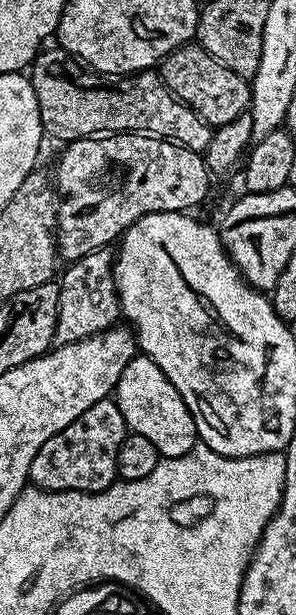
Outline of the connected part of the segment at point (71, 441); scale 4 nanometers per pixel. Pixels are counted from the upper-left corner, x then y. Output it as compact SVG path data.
M115 399L99 400L86 410L86 414L78 414L66 430L58 430L50 442L34 454L34 462L30 462L28 479L35 487L45 488L48 492L101 492L118 477L118 446L122 446L126 435L126 425L122 418L122 410L118 410Z

